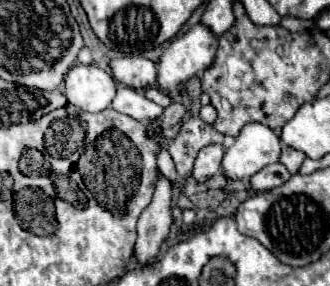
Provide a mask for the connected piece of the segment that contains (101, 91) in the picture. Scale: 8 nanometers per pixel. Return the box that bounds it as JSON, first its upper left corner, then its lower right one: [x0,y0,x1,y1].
[65,64,115,112]

